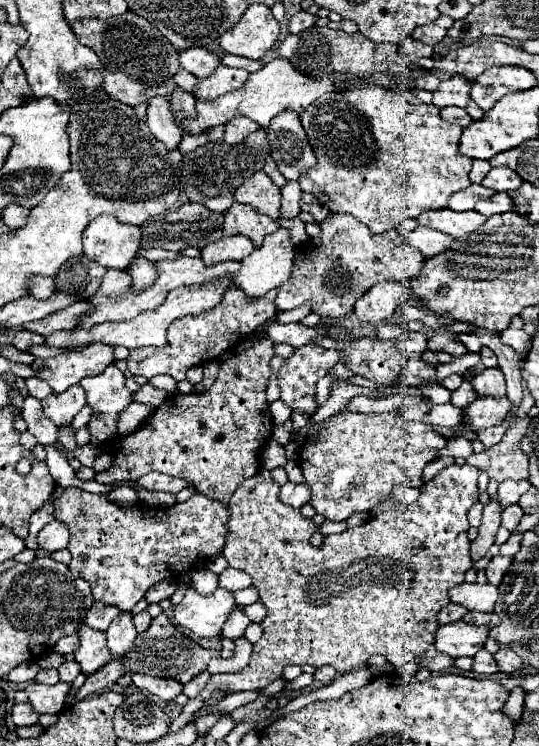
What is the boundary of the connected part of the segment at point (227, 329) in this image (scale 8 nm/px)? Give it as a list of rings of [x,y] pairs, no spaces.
[[[228,287],[228,293],[224,293],[224,301],[216,305],[216,309],[210,309],[208,313],[198,315],[186,315],[176,319],[168,329],[168,343],[164,347],[140,347],[130,351],[128,355],[128,371],[132,375],[144,375],[154,377],[160,373],[166,373],[174,377],[176,381],[186,379],[186,371],[194,365],[204,365],[216,357],[220,357],[228,347],[232,347],[236,341],[242,341],[250,337],[266,319],[272,319],[278,315],[276,309],[276,293],[278,289],[268,291],[264,297],[246,297],[242,289]]]

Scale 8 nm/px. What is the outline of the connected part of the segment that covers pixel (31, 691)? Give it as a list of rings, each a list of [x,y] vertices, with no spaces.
[[[34,681],[26,685],[30,705],[38,713],[48,713],[48,715],[56,715],[64,709],[64,697],[66,697],[68,689],[70,689],[70,685],[62,683],[62,681],[58,681],[56,685],[40,685]]]

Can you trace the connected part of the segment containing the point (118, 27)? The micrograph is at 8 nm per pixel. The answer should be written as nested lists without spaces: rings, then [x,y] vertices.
[[[128,11],[126,15],[112,17],[108,21],[78,21],[72,27],[82,45],[96,51],[100,63],[104,63],[104,91],[126,105],[146,103],[152,97],[170,97],[174,93],[174,73],[180,69],[178,51],[170,41],[144,17]]]

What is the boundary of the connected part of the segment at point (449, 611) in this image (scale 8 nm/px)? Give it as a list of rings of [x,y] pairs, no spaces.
[[[448,603],[444,605],[444,609],[440,609],[438,613],[438,623],[454,623],[454,621],[460,621],[462,617],[466,615],[466,609],[460,607],[460,605],[454,605],[454,603]]]

